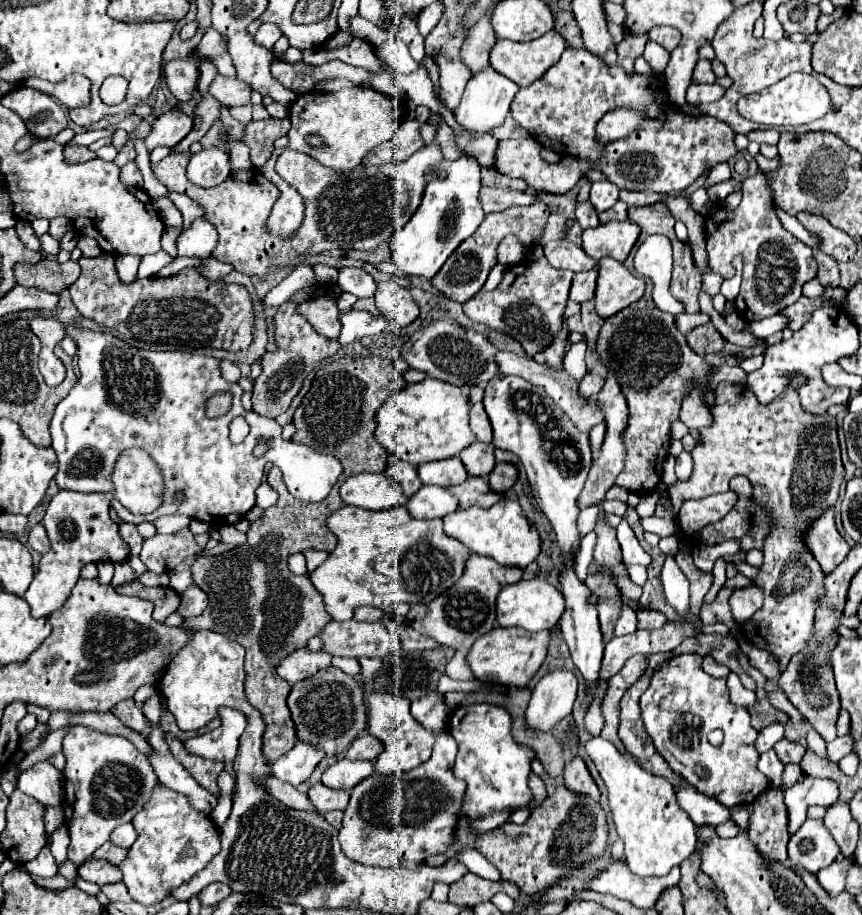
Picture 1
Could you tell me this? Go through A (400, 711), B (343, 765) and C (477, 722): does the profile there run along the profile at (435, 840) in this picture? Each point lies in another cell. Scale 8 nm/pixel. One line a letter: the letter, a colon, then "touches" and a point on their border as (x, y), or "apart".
A: touches (417, 765)
B: touches (362, 780)
C: touches (451, 770)

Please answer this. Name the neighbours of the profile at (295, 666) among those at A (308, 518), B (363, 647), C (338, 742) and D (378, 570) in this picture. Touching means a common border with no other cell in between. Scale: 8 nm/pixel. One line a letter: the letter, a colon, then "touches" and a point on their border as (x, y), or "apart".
A: touches (281, 661)
B: touches (325, 653)
C: touches (311, 675)
D: apart

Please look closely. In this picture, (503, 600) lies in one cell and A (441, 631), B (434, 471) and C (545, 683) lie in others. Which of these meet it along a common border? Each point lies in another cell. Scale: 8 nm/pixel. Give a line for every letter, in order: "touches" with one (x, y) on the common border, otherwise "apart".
A: touches (498, 594)
B: apart
C: apart

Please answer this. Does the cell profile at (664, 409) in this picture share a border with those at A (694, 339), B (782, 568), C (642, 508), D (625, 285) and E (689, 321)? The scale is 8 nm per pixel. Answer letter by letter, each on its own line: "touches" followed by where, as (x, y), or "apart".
A: touches (690, 348)
B: touches (714, 399)
C: touches (653, 489)
D: touches (625, 307)
E: touches (678, 326)

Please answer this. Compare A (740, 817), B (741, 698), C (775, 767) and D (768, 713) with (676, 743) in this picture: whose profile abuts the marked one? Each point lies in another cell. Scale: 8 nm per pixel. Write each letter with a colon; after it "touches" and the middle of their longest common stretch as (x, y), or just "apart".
A: touches (741, 805)
B: touches (731, 699)
C: touches (762, 771)
D: touches (750, 721)

